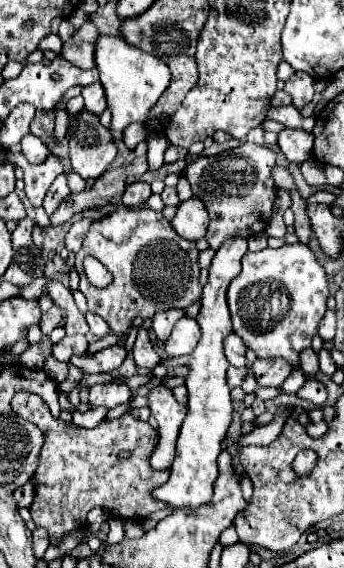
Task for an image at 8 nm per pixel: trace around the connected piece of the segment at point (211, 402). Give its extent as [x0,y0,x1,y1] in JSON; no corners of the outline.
[153,238,247,510]

